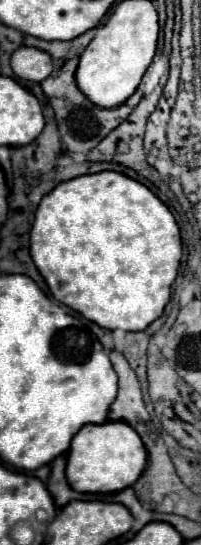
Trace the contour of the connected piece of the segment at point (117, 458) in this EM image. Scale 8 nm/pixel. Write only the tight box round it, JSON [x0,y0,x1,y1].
[67,422,147,494]

